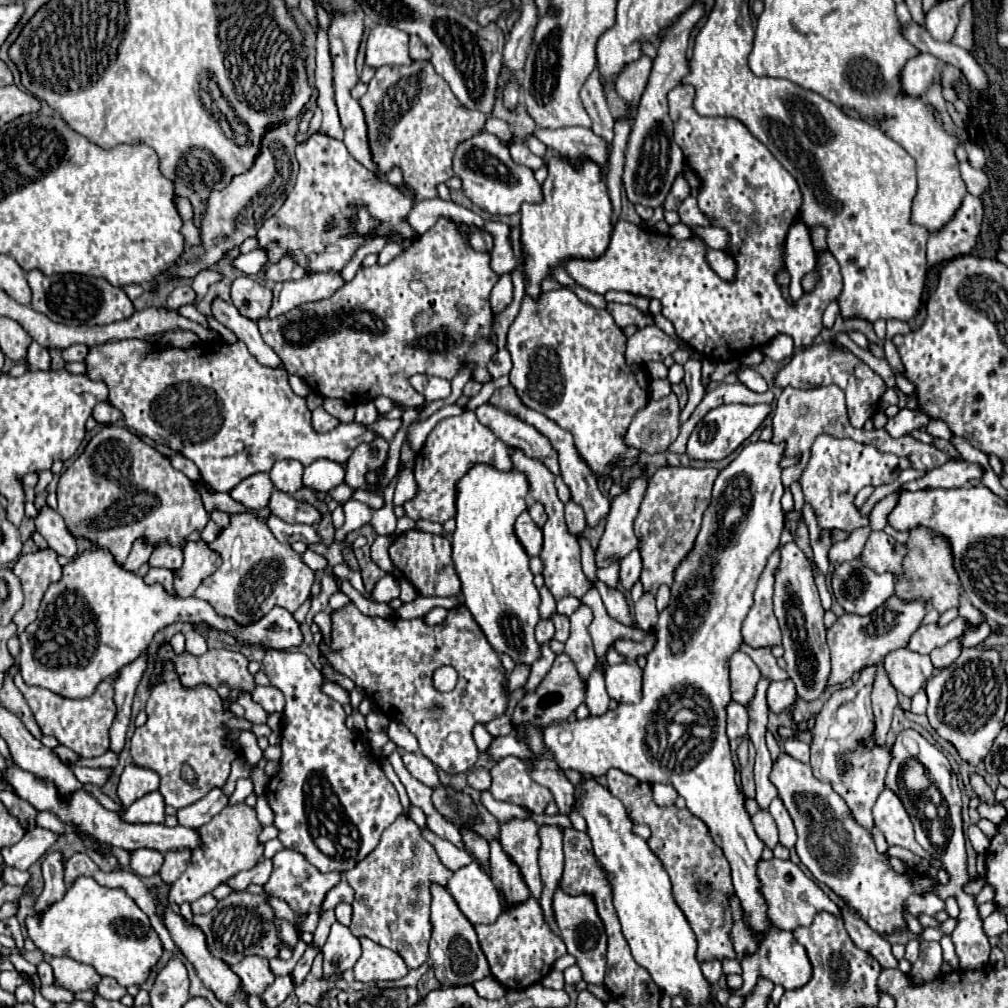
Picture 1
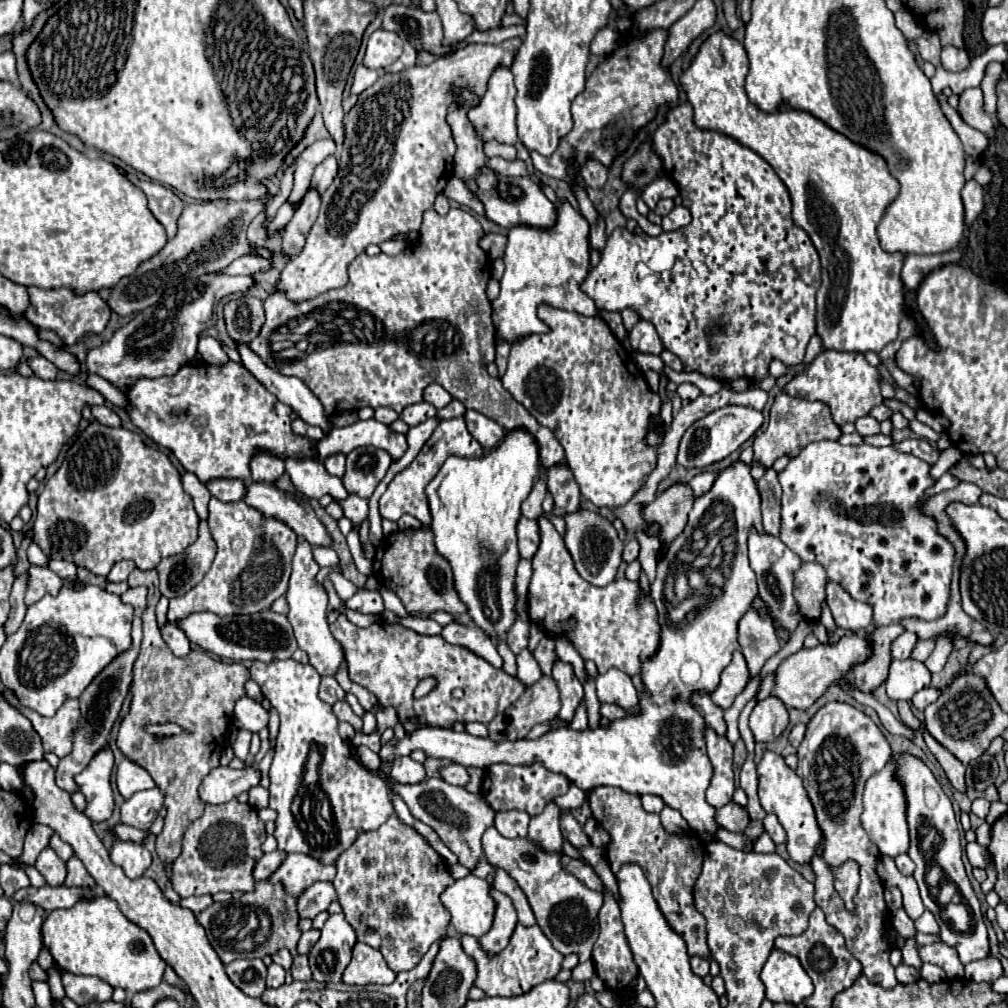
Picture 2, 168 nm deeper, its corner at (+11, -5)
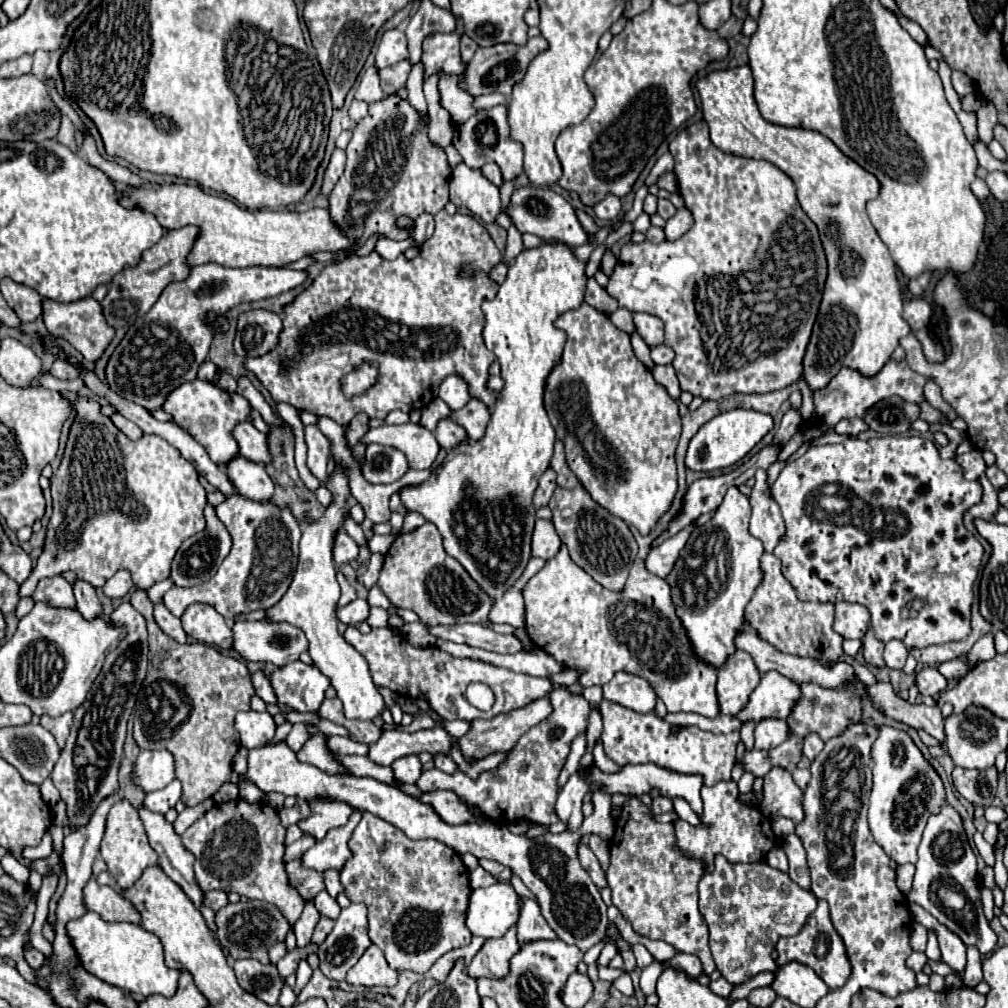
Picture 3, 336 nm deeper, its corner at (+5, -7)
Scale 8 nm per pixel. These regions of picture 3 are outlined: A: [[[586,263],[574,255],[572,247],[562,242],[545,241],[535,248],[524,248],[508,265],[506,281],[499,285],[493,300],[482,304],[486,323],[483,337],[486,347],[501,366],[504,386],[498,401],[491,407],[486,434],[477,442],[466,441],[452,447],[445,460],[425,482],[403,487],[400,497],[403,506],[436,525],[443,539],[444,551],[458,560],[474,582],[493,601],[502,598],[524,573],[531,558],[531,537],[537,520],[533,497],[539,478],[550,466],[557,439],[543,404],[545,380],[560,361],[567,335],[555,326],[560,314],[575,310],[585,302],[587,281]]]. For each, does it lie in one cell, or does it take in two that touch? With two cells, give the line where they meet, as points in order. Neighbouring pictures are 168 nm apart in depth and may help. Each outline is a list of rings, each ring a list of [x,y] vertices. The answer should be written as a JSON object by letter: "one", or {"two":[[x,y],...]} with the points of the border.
{"A":"one"}

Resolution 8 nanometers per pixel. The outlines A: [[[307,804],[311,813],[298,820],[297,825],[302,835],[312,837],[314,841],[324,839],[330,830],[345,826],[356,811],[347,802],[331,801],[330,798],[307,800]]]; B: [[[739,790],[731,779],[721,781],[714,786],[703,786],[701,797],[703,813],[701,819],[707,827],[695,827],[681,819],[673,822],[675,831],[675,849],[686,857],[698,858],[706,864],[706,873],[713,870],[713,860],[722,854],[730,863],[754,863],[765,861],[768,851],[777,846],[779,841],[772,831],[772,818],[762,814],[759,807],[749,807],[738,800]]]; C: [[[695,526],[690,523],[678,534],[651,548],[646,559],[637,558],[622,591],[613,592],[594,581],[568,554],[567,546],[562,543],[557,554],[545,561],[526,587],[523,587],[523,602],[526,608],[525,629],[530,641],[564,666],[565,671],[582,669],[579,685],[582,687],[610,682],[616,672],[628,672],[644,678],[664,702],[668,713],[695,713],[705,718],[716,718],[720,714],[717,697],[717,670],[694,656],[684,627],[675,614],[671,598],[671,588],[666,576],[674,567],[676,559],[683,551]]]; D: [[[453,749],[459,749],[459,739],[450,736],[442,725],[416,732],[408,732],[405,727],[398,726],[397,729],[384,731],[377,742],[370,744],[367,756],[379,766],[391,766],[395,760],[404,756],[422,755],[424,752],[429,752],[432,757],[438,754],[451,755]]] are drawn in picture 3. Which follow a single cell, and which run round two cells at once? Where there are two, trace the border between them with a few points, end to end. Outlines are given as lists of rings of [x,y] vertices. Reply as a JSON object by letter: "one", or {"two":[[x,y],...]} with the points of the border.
{"A":"one","B":"one","C":{"two":[[644,559],[644,566],[649,571],[664,578]]},"D":"one"}

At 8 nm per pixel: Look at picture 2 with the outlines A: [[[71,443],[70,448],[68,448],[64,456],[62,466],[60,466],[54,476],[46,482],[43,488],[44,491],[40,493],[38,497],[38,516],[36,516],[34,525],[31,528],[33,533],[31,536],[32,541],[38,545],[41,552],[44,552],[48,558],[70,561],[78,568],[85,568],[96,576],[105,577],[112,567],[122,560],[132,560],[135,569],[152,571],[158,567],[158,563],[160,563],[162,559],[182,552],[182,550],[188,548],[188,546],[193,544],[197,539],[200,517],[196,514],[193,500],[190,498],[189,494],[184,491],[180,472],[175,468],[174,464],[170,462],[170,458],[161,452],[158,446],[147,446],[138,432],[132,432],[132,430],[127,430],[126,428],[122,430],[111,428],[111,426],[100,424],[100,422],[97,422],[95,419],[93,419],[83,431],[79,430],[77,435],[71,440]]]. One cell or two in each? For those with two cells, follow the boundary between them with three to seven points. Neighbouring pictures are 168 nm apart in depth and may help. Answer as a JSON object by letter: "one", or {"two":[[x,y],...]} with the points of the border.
{"A":"one"}

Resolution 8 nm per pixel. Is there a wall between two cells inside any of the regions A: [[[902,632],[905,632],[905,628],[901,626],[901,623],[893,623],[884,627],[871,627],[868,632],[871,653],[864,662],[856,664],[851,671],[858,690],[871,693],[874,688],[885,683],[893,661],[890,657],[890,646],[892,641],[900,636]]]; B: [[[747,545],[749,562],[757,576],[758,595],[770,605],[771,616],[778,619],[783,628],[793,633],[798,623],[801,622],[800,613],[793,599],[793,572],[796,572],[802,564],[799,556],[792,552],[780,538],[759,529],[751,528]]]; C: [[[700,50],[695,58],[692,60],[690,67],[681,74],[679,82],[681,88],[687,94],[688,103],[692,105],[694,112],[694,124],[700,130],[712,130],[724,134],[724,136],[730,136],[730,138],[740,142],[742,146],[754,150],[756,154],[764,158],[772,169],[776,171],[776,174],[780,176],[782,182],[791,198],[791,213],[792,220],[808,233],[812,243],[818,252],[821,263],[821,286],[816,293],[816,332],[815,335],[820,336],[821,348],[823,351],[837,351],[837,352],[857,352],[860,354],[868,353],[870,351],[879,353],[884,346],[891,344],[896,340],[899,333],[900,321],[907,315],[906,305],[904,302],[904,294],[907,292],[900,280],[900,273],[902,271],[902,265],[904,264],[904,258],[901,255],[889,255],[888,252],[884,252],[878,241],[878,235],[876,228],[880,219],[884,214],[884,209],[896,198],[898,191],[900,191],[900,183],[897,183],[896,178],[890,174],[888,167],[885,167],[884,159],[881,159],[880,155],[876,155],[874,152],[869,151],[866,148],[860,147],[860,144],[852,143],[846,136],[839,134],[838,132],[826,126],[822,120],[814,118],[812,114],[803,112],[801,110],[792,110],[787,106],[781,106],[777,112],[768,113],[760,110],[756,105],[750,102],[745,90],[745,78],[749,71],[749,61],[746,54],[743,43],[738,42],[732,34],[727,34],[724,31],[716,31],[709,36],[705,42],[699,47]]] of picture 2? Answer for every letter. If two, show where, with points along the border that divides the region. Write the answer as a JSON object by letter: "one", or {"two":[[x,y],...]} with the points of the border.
{"A":"one","B":"one","C":"one"}

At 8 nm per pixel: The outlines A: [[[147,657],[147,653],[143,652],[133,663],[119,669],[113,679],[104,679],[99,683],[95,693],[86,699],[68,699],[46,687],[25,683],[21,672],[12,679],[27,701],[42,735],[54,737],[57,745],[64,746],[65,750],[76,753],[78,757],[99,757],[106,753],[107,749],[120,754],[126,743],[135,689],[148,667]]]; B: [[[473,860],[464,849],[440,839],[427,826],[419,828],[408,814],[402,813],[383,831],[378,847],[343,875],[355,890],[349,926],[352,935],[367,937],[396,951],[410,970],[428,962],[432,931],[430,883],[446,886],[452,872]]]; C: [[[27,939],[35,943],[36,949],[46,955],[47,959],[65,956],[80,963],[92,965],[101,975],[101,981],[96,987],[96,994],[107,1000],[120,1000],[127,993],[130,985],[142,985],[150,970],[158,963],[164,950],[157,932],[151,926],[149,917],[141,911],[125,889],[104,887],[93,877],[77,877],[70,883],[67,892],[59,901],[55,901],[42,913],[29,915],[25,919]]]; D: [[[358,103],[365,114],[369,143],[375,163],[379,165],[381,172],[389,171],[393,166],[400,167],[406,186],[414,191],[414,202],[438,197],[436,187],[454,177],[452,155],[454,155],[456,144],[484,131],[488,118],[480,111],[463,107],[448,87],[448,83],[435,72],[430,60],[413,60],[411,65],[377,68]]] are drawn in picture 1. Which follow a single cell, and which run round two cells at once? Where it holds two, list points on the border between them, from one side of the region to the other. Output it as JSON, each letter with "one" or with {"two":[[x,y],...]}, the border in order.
{"A":{"two":[[113,679],[111,683],[114,691],[113,700],[116,715],[109,730],[110,748]]},"B":{"two":[[420,828],[421,835],[434,849],[439,860],[452,871]]},"C":{"two":[[101,977],[111,976],[125,987]]},"D":"one"}

